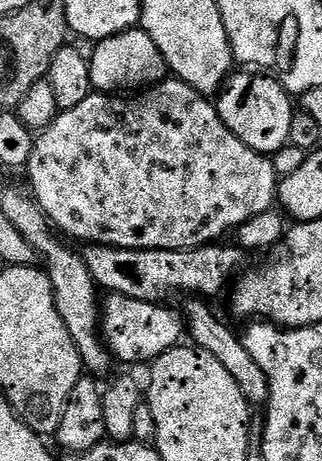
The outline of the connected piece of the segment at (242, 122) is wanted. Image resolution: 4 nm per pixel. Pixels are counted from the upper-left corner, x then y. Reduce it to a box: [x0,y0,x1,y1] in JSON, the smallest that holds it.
[215,70,294,157]

